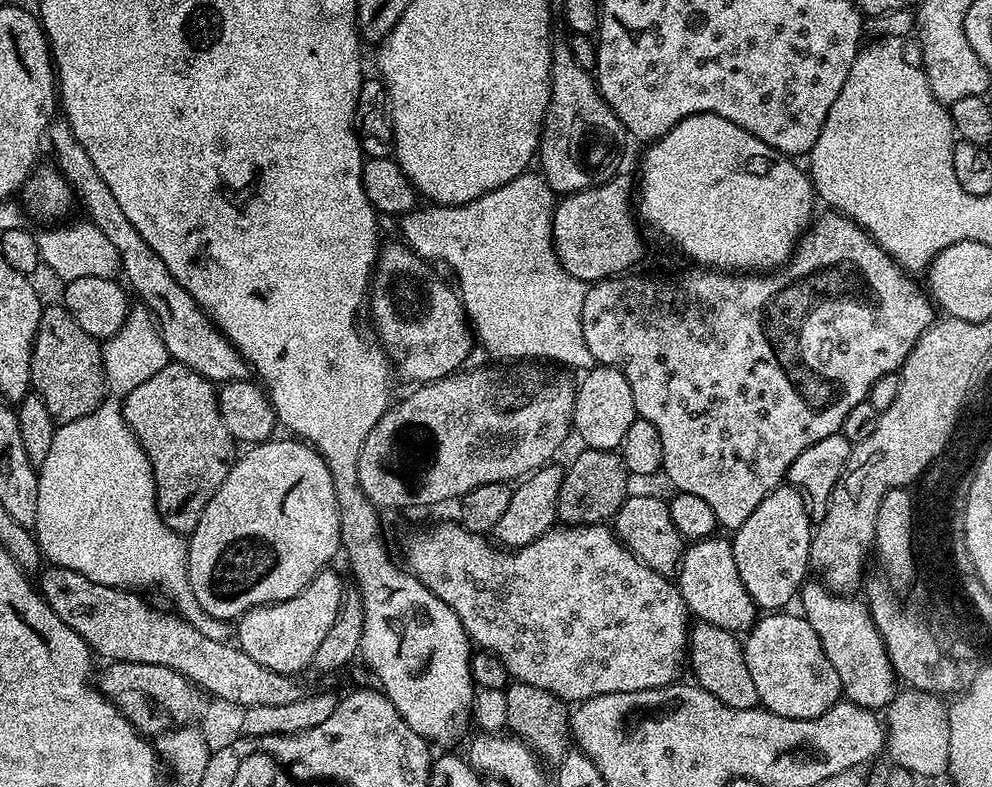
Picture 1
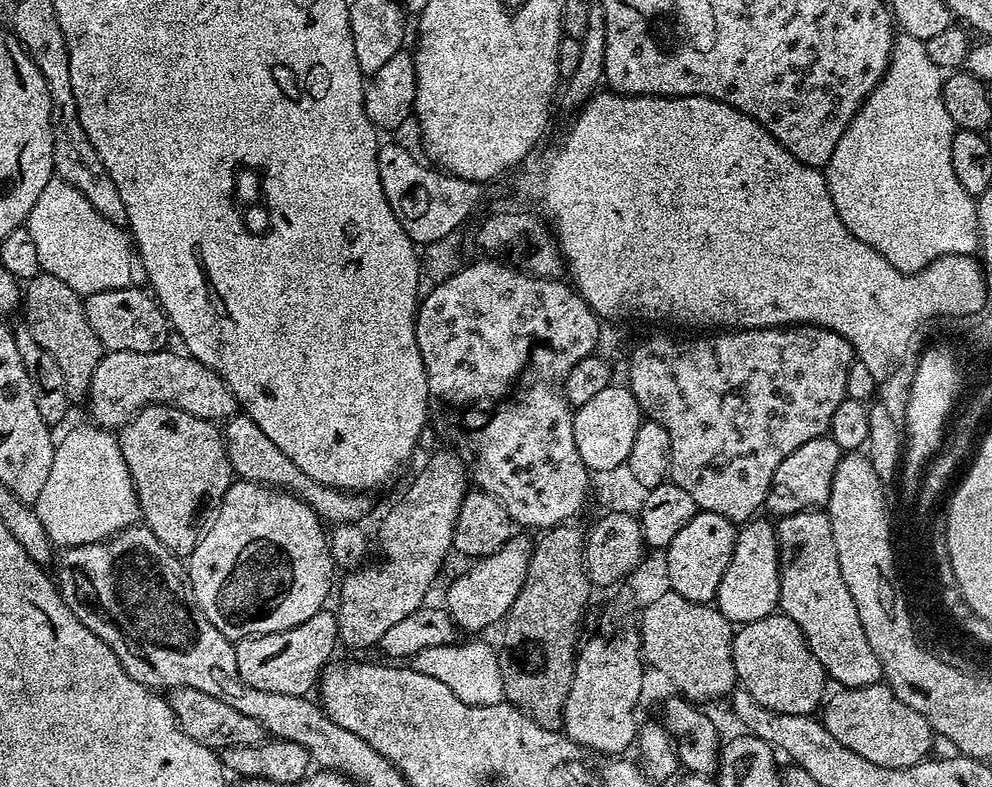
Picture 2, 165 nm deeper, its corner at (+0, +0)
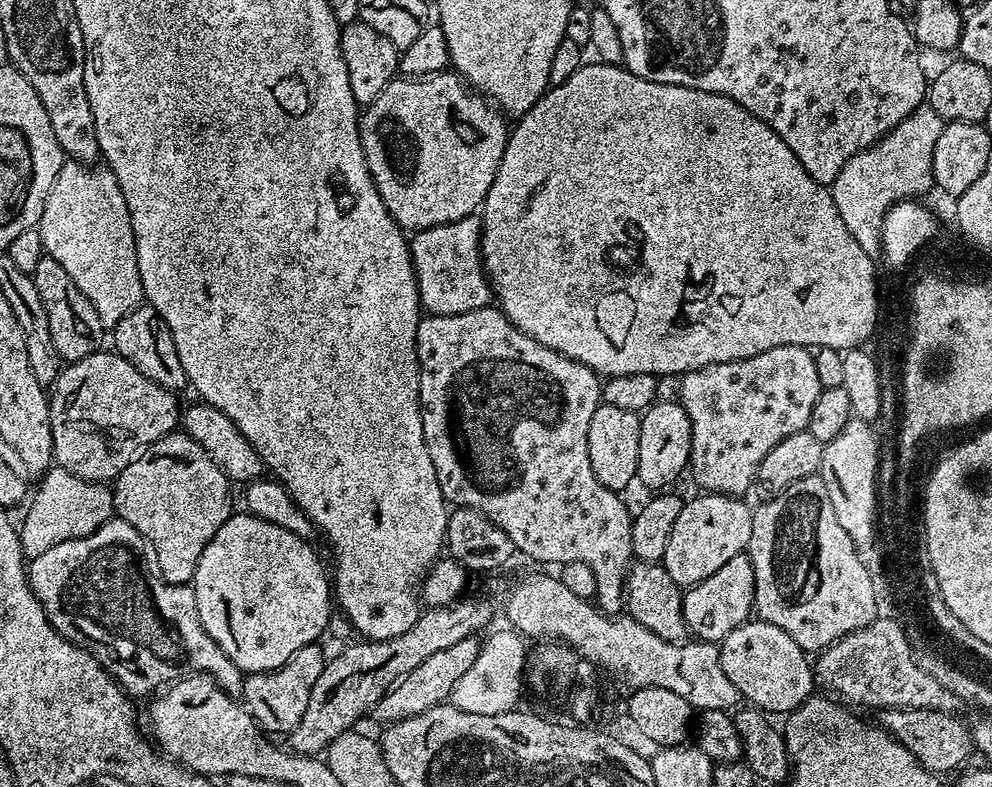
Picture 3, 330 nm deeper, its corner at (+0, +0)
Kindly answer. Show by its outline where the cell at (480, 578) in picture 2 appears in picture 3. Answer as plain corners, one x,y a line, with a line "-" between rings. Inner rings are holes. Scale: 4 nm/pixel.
479,635
468,636
460,642
454,642
454,646
446,646
446,650
438,650
426,662
414,666
410,674
402,677
388,693
376,703
374,716
383,722
395,722
405,720
414,714
420,714
422,710
428,710
430,706
438,706
445,703
451,697
454,686
470,666
474,666
474,658
480,653
482,640

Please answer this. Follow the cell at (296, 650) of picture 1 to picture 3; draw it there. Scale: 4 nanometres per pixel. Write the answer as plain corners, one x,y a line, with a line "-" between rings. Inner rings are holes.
319,643
302,646
298,654
278,666
273,672
254,672
245,675
242,703
253,720
265,733
281,732
287,734
302,720
302,714
310,706
310,690
314,690
314,682
318,682
318,674
322,674
326,663
326,655

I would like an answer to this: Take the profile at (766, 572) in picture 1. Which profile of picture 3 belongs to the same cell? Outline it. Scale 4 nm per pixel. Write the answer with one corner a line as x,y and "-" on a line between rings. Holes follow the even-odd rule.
747,554
730,558
722,570
714,570
710,578
693,584
683,593
684,627
700,642
719,642
738,626
747,624
754,612
756,591
754,590
754,566

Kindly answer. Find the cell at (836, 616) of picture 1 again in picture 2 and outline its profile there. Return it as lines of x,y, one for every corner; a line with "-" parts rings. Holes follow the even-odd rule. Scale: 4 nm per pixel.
809,510
779,517
775,521
776,545
780,548
780,602
779,611
790,617
802,630
814,658
822,662
825,673
837,680
840,688
861,688
881,683
884,675
878,657
870,648
866,633
858,618
854,599
842,580
839,569
838,553
834,548
834,537
831,534
831,522
827,511

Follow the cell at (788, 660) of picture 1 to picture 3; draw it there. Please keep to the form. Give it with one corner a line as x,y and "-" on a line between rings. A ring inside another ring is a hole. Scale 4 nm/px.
759,618
749,619
719,641
720,665
726,678
738,686
741,697
751,707
769,714
793,712
813,695
814,668
809,653
804,652
786,630
778,630
770,622

